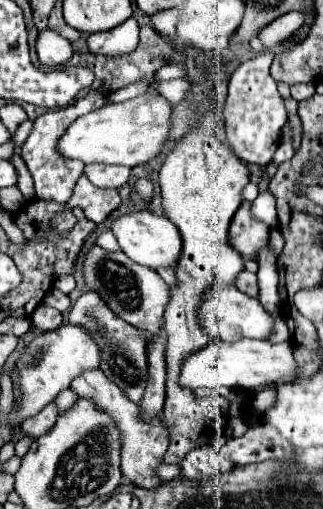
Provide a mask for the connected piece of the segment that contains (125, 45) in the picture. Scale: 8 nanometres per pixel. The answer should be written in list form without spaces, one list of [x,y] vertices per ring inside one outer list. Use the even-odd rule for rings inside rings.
[[[128,18],[122,26],[116,26],[106,32],[90,34],[88,48],[92,54],[102,54],[102,56],[126,54],[136,48],[138,32],[140,32],[138,22],[134,18]]]

